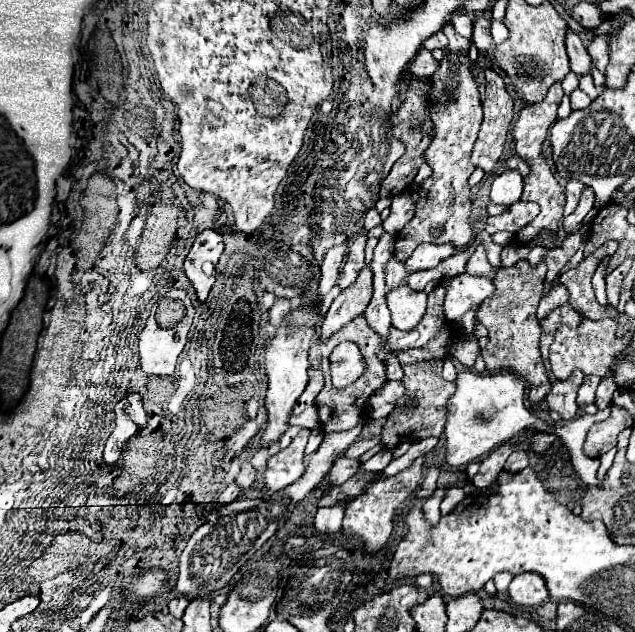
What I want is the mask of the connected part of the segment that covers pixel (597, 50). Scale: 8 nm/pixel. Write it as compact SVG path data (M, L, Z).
M608 33L608 35L598 35L598 37L594 37L594 41L592 41L590 47L588 47L588 53L590 53L590 57L592 57L592 63L594 63L600 71L604 71L604 67L608 65L608 49L610 49L608 37L612 37L612 35Z

